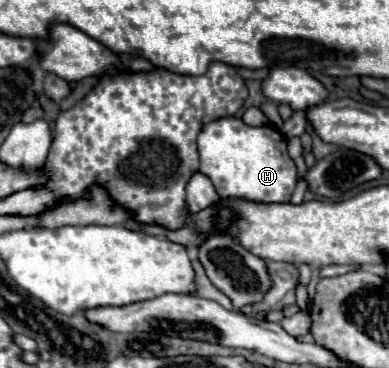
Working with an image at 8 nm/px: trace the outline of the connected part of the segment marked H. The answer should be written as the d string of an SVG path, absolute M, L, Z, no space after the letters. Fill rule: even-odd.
M221 118L207 124L199 138L201 168L221 198L251 198L251 202L289 202L297 168L287 154L287 140L273 128L247 126L241 118Z

